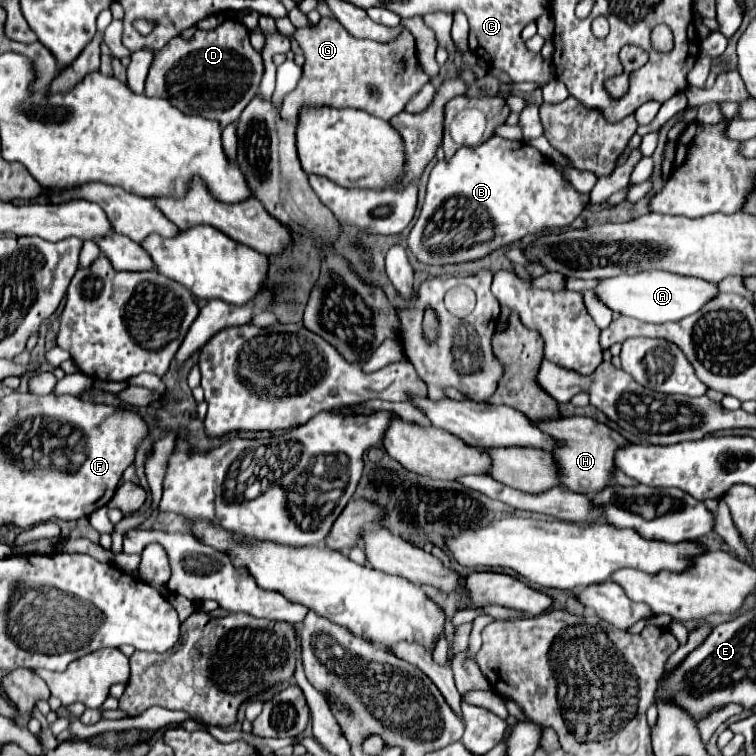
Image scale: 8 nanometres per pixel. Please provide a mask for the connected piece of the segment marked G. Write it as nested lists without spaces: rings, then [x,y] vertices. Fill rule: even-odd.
[[[322,18],[318,24],[298,28],[292,34],[304,52],[304,72],[298,86],[282,100],[280,112],[286,120],[296,122],[304,104],[308,106],[332,106],[332,108],[356,108],[376,118],[390,120],[404,110],[406,102],[416,94],[430,78],[418,66],[414,36],[406,30],[396,42],[374,42],[352,38],[336,18]]]

